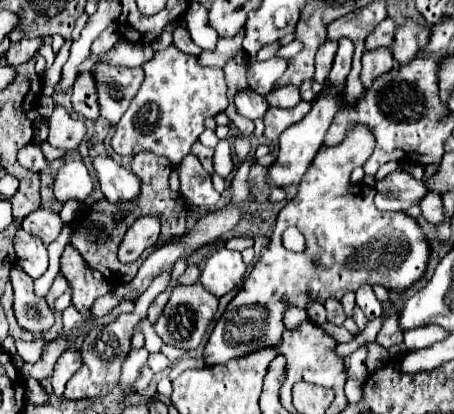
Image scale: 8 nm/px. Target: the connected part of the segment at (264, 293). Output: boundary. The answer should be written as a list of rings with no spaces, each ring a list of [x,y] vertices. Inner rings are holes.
[[[354,124],[348,130],[346,138],[338,146],[318,150],[312,166],[308,168],[308,172],[304,174],[304,178],[298,186],[296,198],[290,200],[282,208],[282,212],[278,216],[278,222],[274,226],[270,244],[262,250],[254,270],[250,272],[250,276],[246,278],[246,282],[242,284],[238,294],[230,300],[224,314],[216,322],[216,326],[210,334],[210,340],[204,348],[206,366],[224,364],[232,358],[240,358],[240,356],[246,356],[254,350],[266,348],[268,344],[278,344],[280,334],[284,330],[282,314],[284,314],[286,304],[306,308],[308,302],[316,296],[322,302],[330,296],[342,298],[346,292],[354,292],[360,286],[370,284],[372,280],[374,280],[374,284],[382,284],[388,290],[404,292],[408,286],[412,286],[416,280],[422,278],[422,274],[426,270],[430,246],[428,246],[420,226],[416,224],[416,220],[402,214],[402,212],[380,212],[380,210],[376,210],[374,200],[372,200],[374,188],[350,182],[352,170],[356,166],[362,166],[370,158],[372,150],[374,150],[374,136],[370,134],[370,128],[362,126],[362,124]],[[288,226],[296,226],[306,236],[306,250],[302,254],[290,252],[282,246],[282,232]]]

